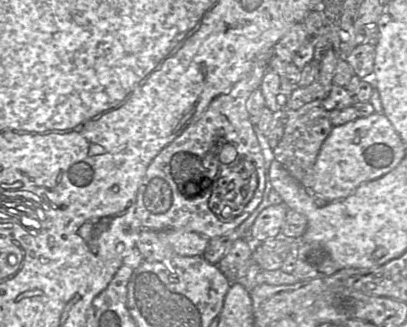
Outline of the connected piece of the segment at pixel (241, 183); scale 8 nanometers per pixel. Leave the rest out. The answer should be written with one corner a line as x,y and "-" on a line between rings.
219,154
219,167
211,186
209,208
222,222
239,216
252,199
258,185
254,164
237,154
233,162
224,163

